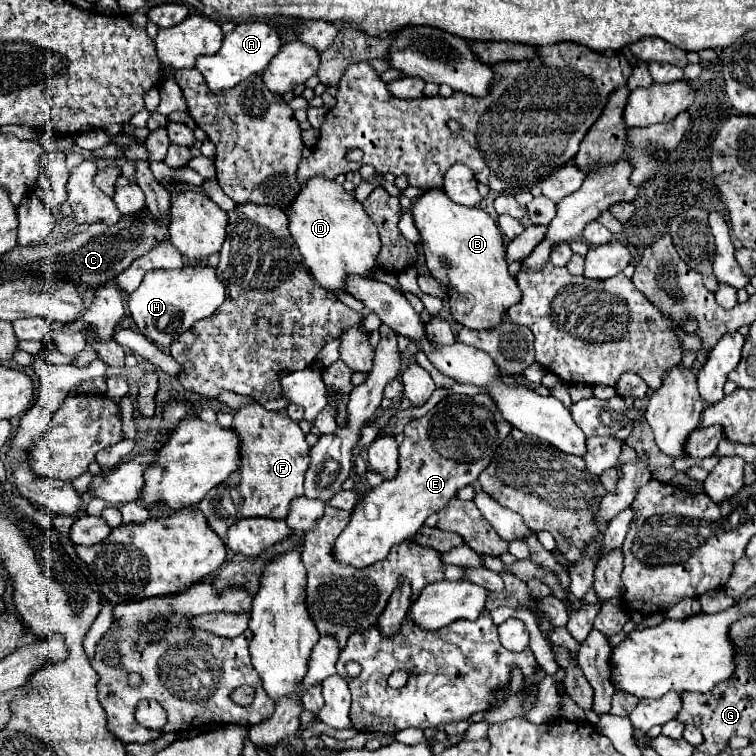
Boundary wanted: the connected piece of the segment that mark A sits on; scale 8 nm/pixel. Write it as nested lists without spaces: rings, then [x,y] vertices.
[[[264,22],[238,24],[230,34],[224,36],[224,44],[214,56],[200,56],[196,60],[196,68],[202,72],[210,90],[218,92],[218,90],[234,88],[238,82],[246,80],[248,76],[264,72],[264,68],[276,56],[280,46],[282,46],[280,36],[272,26],[268,26]]]

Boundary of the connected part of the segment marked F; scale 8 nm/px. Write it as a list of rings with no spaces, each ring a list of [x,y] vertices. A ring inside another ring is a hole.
[[[258,402],[234,412],[232,428],[242,440],[242,468],[236,480],[208,492],[200,510],[206,516],[210,528],[224,540],[232,522],[242,518],[272,518],[284,520],[292,498],[304,494],[304,474],[310,466],[304,432],[292,418],[282,418],[278,412],[270,412]]]

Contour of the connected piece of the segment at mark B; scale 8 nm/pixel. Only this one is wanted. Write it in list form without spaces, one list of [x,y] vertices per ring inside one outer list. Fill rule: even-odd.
[[[430,188],[426,190],[418,200],[412,202],[410,208],[412,216],[414,216],[414,226],[418,228],[420,236],[422,236],[422,248],[424,248],[424,256],[426,256],[426,266],[430,270],[430,274],[446,284],[446,288],[450,290],[450,312],[454,316],[456,322],[460,322],[466,328],[474,328],[474,330],[484,330],[484,328],[492,328],[496,324],[502,322],[502,314],[520,300],[520,290],[516,284],[516,278],[510,276],[508,272],[508,264],[504,260],[504,240],[502,234],[494,222],[494,218],[490,214],[486,214],[480,208],[466,208],[460,206],[456,202],[452,202],[440,188]]]

